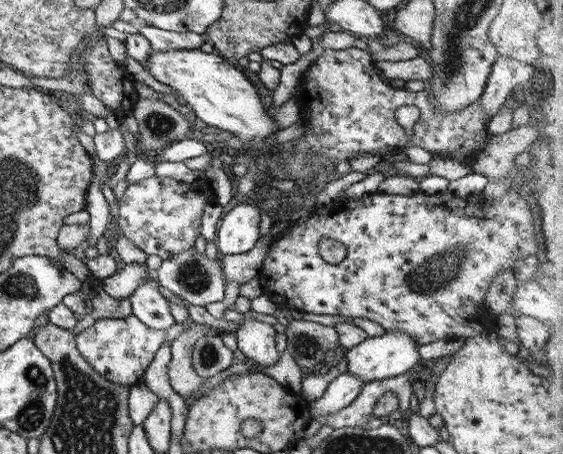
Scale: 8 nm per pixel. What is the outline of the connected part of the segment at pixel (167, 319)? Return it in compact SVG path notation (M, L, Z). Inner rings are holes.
M153 279L137 285L128 299L131 306L130 314L151 327L151 330L166 330L175 323L169 313L167 300L157 289L157 283Z

